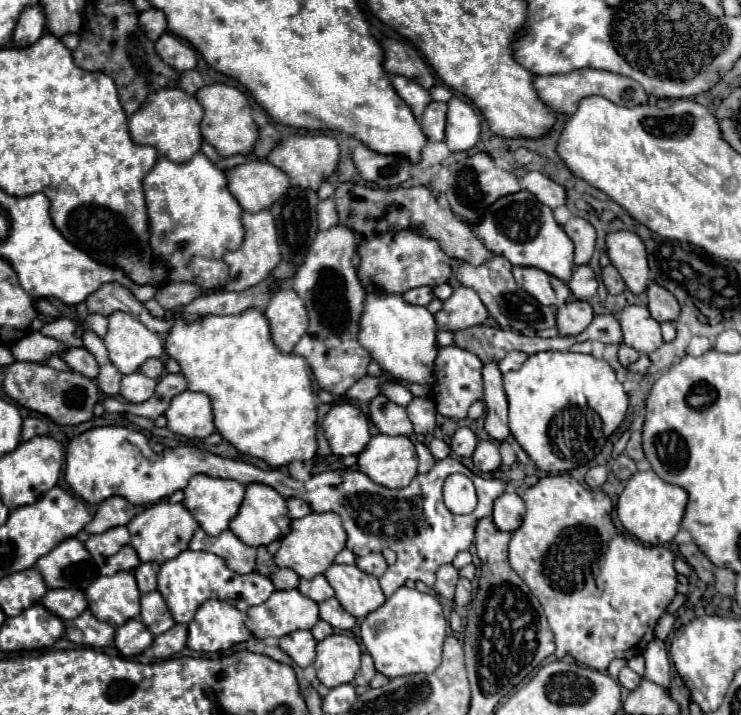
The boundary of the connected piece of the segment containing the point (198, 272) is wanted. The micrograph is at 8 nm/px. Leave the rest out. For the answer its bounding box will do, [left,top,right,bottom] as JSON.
[143,152,245,292]

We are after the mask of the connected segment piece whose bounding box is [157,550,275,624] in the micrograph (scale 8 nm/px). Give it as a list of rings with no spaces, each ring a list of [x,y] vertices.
[[[185,550],[181,552],[177,558],[165,562],[159,568],[157,574],[157,590],[161,592],[161,596],[165,598],[175,622],[181,624],[189,624],[193,620],[195,610],[209,598],[215,600],[223,600],[233,604],[239,610],[247,610],[251,606],[263,604],[273,592],[275,586],[271,584],[271,580],[267,580],[267,576],[259,576],[257,572],[253,572],[251,576],[241,576],[235,574],[233,570],[227,568],[227,564],[209,552],[193,552],[193,550]]]

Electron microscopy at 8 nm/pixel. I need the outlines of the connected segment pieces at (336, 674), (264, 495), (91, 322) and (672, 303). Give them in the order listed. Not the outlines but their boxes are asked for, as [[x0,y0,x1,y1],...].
[[315,634,361,688],[229,484,290,548],[83,314,107,338],[647,282,681,322]]

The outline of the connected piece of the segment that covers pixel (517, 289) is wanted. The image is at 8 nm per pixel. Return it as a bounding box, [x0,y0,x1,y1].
[457,256,555,330]

